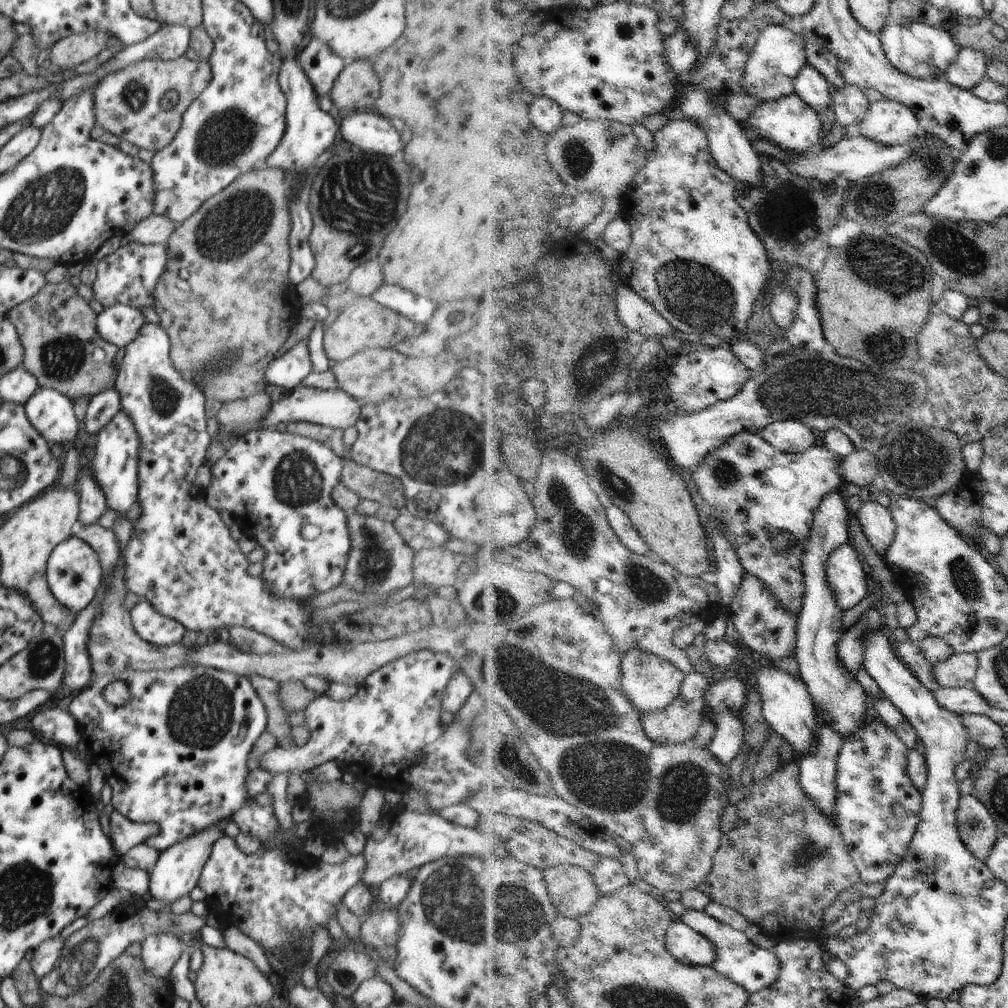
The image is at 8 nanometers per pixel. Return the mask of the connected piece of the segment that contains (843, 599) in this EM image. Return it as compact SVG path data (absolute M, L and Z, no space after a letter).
M853 542L838 548L828 560L828 578L838 602L844 610L856 608L870 596L874 582L870 580L868 566Z

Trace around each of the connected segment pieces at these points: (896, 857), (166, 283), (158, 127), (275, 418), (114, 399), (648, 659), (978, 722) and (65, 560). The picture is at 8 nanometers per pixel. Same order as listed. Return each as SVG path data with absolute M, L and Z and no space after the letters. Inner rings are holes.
M880 718L846 738L839 758L836 818L865 884L887 882L896 874L922 822L924 794L909 772L911 748Z
M259 165L249 170L246 174L239 176L223 191L205 200L204 204L201 204L200 208L192 216L177 225L176 230L168 239L166 244L168 264L166 264L166 270L160 277L158 284L156 284L156 288L154 288L155 311L160 317L160 328L166 332L170 339L169 355L172 364L182 376L190 378L192 381L194 378L198 378L202 382L202 386L199 388L208 400L218 400L224 404L264 392L267 384L266 376L264 376L266 368L274 360L274 356L280 352L280 348L290 336L290 331L300 319L302 302L297 295L296 285L289 279L290 244L288 244L288 239L292 228L292 220L288 206L290 206L290 200L294 198L296 182L298 182L298 176L294 172L288 172L288 170L282 170L282 168L274 166ZM224 352L236 352L236 360L226 368L220 368L220 370L212 368L214 362L220 362L224 358Z
M182 56L176 60L138 60L106 74L94 90L96 125L106 132L136 144L139 149L153 153L166 148L181 127L184 112L189 104L208 88L211 79L209 61L192 61ZM166 92L178 92L179 102L172 110L164 110L160 100Z
M302 385L287 392L287 395L276 402L272 402L271 410L262 418L260 429L274 428L280 422L307 422L319 424L333 429L345 430L350 428L360 418L362 403L350 396L344 389L317 389Z
M113 386L104 389L104 392L96 393L88 403L84 426L88 434L98 434L120 410L120 394Z
M634 649L629 651L624 658L624 688L630 694L630 700L634 707L644 714L648 712L660 712L674 704L682 694L682 687L687 674L684 674L678 666L660 658L658 654Z
M959 714L963 725L968 729L969 740L978 742L981 747L993 751L1005 751L1006 736L999 724L986 715Z
M72 536L52 550L46 563L46 578L54 598L77 615L94 600L102 583L102 566L100 566L99 554L96 554L87 542Z

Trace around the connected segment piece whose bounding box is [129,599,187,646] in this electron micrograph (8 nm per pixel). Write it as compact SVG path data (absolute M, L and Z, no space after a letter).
M146 599L138 602L129 613L136 634L143 641L156 646L170 646L181 642L187 630L180 621L158 614Z

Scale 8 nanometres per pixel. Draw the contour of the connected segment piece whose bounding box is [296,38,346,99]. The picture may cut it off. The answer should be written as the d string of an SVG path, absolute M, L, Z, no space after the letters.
M312 38L308 46L300 49L296 62L314 86L318 99L330 94L336 77L346 65L326 42L318 38Z

